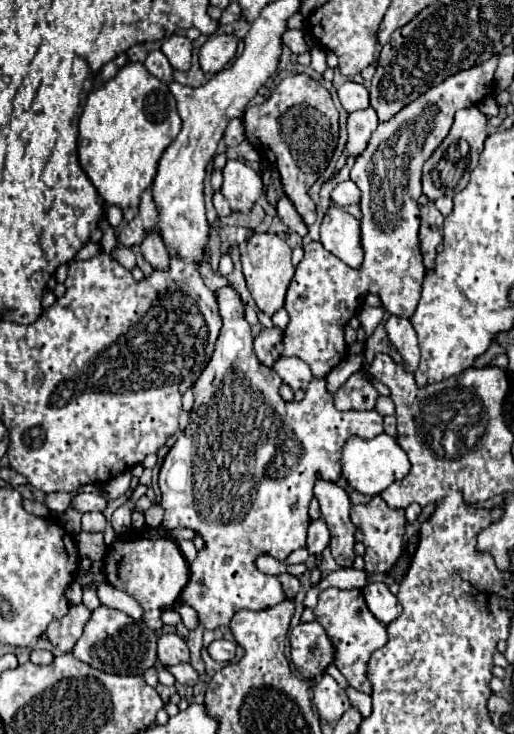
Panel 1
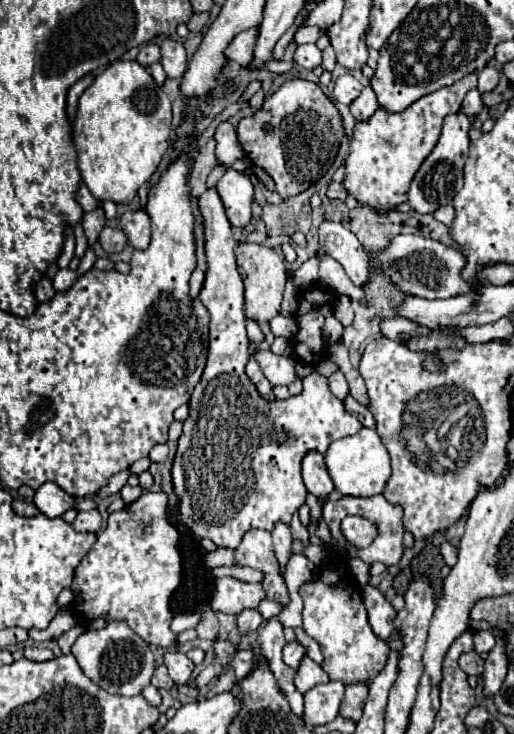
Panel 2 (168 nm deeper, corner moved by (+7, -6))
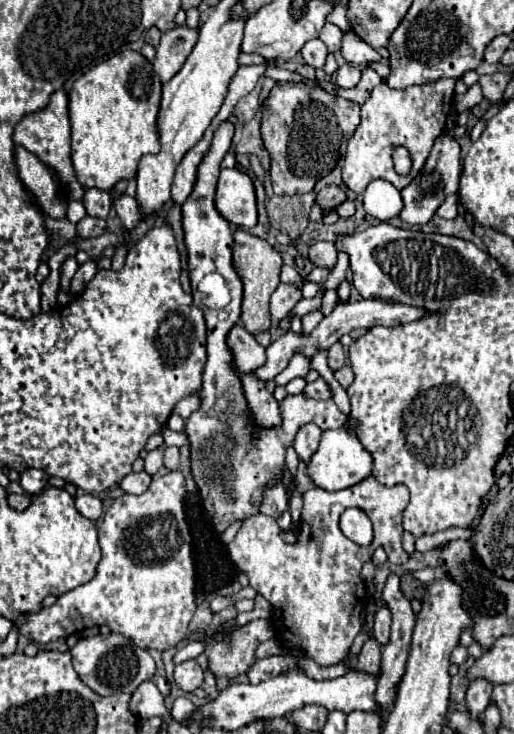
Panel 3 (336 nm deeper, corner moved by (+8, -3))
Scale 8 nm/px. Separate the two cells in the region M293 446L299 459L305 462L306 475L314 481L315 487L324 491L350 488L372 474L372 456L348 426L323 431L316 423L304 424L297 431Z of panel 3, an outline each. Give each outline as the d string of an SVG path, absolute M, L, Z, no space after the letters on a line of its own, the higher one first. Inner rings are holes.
M316 423L304 424L298 429L293 446L303 462L308 463L308 459L318 449L322 432Z
M348 426L322 432L318 449L308 463L305 463L306 475L314 481L315 487L328 492L344 490L362 482L372 474L372 456L361 446L360 440L351 433Z

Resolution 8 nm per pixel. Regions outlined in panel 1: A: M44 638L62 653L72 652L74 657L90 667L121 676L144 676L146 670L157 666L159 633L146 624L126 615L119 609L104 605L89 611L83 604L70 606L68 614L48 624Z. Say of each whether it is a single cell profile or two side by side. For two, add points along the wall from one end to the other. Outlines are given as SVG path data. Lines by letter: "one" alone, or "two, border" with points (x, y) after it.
A: two, border (91, 612), (81, 634), (71, 648), (72, 651)

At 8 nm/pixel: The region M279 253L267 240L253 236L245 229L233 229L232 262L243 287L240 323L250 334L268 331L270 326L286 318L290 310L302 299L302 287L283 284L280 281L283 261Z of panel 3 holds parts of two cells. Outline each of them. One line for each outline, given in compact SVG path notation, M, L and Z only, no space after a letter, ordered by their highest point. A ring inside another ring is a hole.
M233 229L232 262L243 287L240 323L250 334L268 331L271 326L269 314L270 296L280 281L283 261L279 253L267 240L253 236L245 229Z
M279 284L270 296L269 314L271 325L279 326L278 323L286 318L290 310L302 299L302 287L290 284Z

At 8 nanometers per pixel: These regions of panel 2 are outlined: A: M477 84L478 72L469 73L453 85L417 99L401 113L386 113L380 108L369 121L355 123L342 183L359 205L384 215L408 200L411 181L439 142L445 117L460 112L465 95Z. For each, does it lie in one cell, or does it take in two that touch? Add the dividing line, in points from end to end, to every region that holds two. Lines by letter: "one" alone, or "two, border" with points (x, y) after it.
A: one

